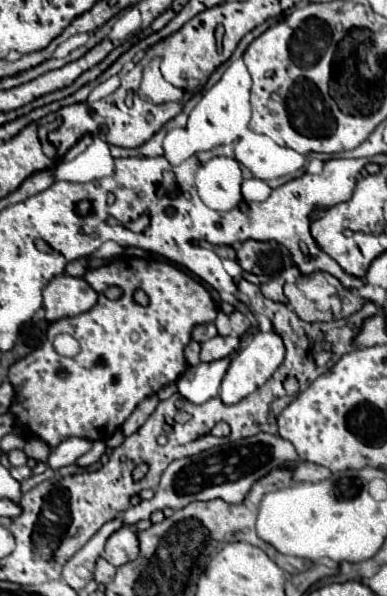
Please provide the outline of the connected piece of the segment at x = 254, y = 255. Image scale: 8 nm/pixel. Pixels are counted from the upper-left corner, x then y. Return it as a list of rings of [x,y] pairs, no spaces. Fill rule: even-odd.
[[[245,240],[237,248],[237,262],[245,272],[255,276],[279,276],[285,268],[285,258],[277,242]]]

